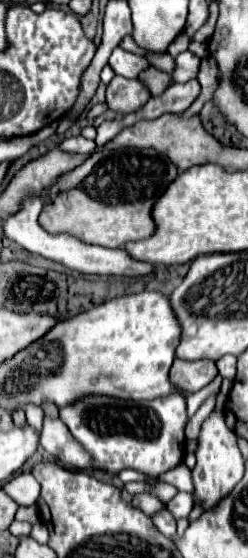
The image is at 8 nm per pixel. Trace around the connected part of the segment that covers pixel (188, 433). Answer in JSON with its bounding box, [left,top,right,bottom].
[185,393,218,441]

